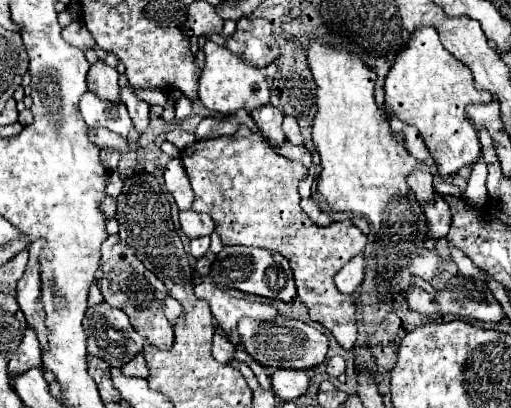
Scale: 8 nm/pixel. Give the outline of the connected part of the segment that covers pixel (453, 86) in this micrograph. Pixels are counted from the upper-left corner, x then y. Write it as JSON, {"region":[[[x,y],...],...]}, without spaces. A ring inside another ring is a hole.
{"region":[[[431,26],[417,28],[395,58],[387,78],[385,78],[385,106],[399,120],[415,126],[423,132],[425,146],[437,162],[437,170],[441,176],[457,172],[461,166],[471,166],[477,162],[481,146],[477,140],[477,132],[473,124],[465,116],[467,104],[485,104],[491,96],[487,92],[479,92],[473,86],[473,76],[469,68],[455,60],[439,40],[439,34]]]}

